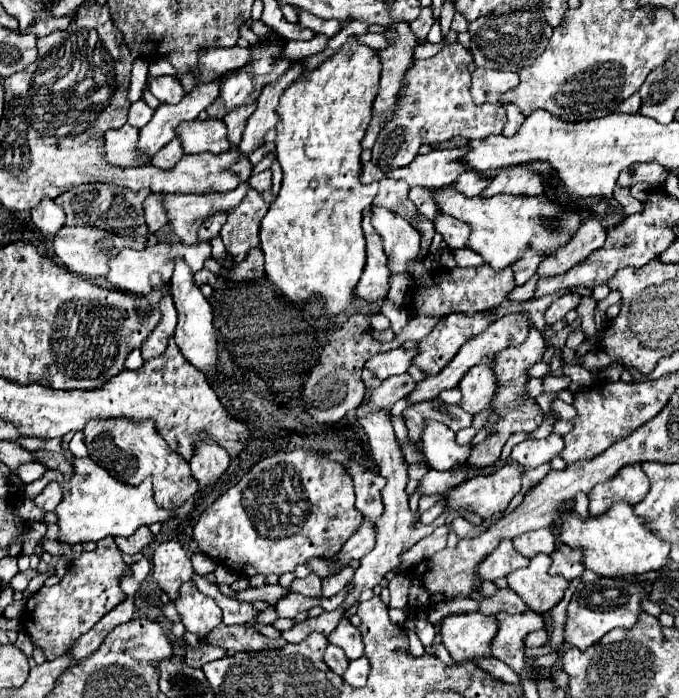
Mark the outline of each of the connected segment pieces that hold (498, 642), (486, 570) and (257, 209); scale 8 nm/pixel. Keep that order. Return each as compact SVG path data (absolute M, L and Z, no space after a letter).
M526 610L524 614L496 614L496 618L500 628L496 640L492 642L492 656L521 674L525 668L524 638L526 634L544 628L544 616Z
M502 540L500 546L480 562L476 576L482 582L484 580L494 582L496 578L502 578L502 576L506 576L506 574L510 574L510 572L514 572L518 568L528 566L528 562L530 562L528 558L524 558L522 554L518 554L514 550L512 540Z
M248 190L244 202L228 210L228 222L222 226L222 240L226 250L236 258L244 260L248 250L258 246L260 222L268 212L268 204L262 200L256 190Z

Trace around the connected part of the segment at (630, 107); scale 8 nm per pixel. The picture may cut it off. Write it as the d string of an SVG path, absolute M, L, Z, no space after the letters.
M632 94L628 100L624 100L618 108L620 112L626 112L626 114L632 114L632 112L638 112L640 110L640 94Z

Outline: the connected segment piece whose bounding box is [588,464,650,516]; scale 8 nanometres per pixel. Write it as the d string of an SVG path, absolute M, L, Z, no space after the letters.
M628 464L624 466L612 480L594 486L588 492L590 498L590 514L600 516L604 514L612 504L624 500L630 506L638 504L650 490L648 476L644 474L640 464Z

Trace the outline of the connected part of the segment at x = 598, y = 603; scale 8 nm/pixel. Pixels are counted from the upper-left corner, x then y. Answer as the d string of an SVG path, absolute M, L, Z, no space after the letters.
M602 578L594 582L580 582L568 604L564 642L580 650L586 650L614 628L632 628L640 614L640 604L644 596L646 590L640 584L626 582L626 580Z

